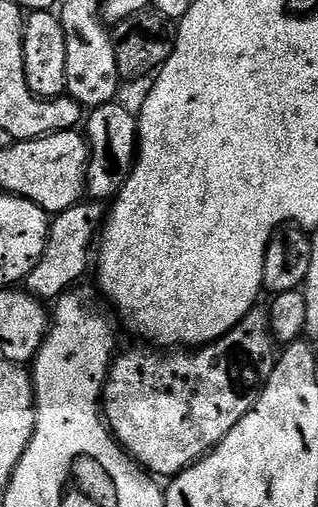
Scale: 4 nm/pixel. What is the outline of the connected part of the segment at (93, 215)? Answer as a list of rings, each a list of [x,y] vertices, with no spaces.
[[[90,198],[84,199],[82,202],[69,206],[69,210],[58,213],[51,220],[51,229],[47,235],[47,245],[45,246],[45,254],[41,254],[41,262],[37,262],[37,266],[33,270],[33,274],[29,274],[25,281],[26,291],[35,296],[42,302],[54,302],[60,296],[72,291],[76,287],[75,283],[82,278],[87,272],[87,267],[92,267],[93,253],[97,248],[97,241],[103,230],[103,221],[105,219],[105,208],[102,203],[96,202]]]

